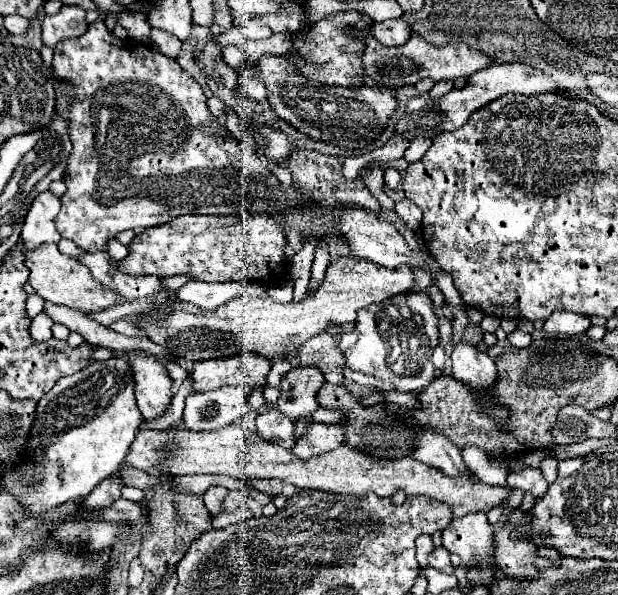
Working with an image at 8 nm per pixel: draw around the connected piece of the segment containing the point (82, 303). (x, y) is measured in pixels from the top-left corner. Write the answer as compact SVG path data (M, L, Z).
M43 243L35 249L25 249L23 255L25 255L25 267L29 269L29 285L35 289L37 295L41 295L47 301L53 301L57 305L75 307L85 313L121 303L121 301L117 301L117 297L113 297L113 293L109 293L109 289L105 289L103 285L97 285L93 281L89 269L85 269L83 263L75 261L69 255L59 253L55 243Z

